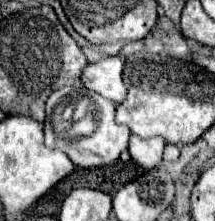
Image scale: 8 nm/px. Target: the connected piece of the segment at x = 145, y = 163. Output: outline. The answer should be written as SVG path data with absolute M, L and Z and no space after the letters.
M131 136L129 140L129 154L131 158L143 166L143 168L155 168L159 166L163 160L163 148L165 148L165 140L161 136L155 138L139 138L139 136Z

